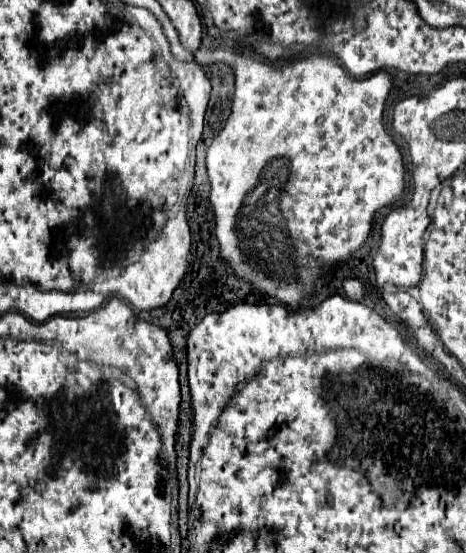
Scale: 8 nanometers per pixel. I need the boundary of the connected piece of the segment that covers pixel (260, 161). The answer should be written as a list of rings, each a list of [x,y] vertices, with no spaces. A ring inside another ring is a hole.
[[[231,55],[231,67],[235,69],[235,95],[231,105],[231,115],[223,127],[223,131],[213,139],[211,147],[207,149],[207,171],[211,175],[211,203],[215,209],[215,221],[217,221],[217,239],[221,245],[221,259],[229,263],[229,267],[235,271],[235,275],[243,277],[245,281],[253,283],[259,291],[267,293],[269,297],[275,297],[295,309],[299,301],[307,295],[311,295],[311,287],[315,279],[323,273],[323,269],[333,267],[339,261],[345,261],[351,253],[363,247],[371,233],[373,215],[377,209],[385,207],[385,199],[397,199],[403,191],[403,159],[393,143],[391,135],[385,131],[381,117],[385,99],[391,91],[391,77],[383,71],[373,73],[363,79],[349,77],[349,73],[335,61],[335,57],[325,55],[313,55],[309,59],[291,61],[285,63],[285,67],[273,67],[269,63],[249,59],[243,55]],[[277,209],[283,215],[283,229],[277,229]]]

